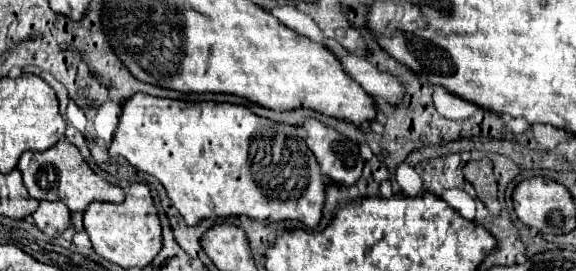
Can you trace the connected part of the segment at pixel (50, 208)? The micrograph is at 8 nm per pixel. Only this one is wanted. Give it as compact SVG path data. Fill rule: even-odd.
M39 202L39 208L33 212L37 228L47 236L59 236L71 222L71 212L65 204L59 202Z

